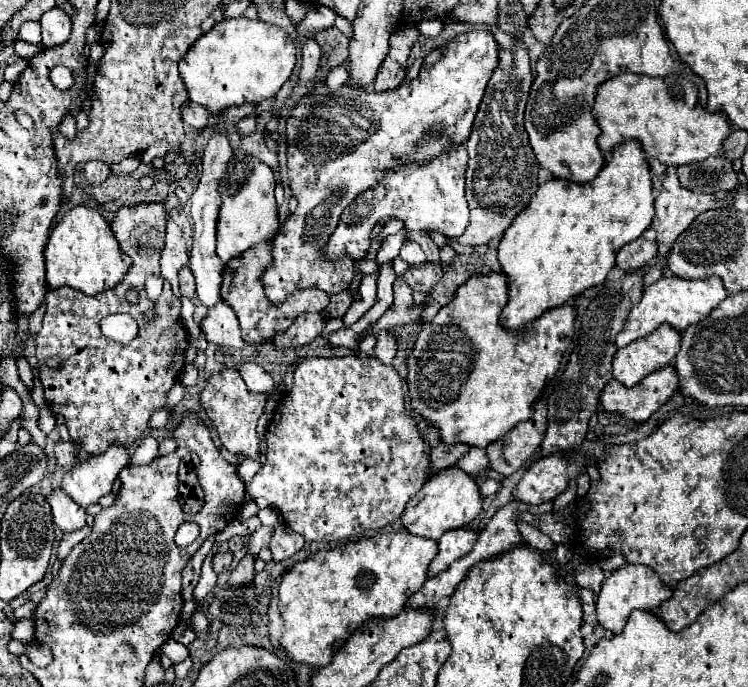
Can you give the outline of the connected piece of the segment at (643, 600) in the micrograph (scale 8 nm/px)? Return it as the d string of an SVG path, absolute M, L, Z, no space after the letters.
M624 564L622 568L614 570L602 584L602 590L596 598L596 618L602 628L610 630L612 634L622 632L626 620L634 608L642 610L656 610L664 600L672 596L672 588L668 588L660 576L644 564Z

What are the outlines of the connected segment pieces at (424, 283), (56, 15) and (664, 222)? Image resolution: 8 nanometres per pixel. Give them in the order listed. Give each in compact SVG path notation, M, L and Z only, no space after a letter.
M426 262L426 264L410 266L402 278L406 280L406 284L408 284L414 292L424 292L424 294L426 294L426 292L430 292L430 290L440 282L442 276L444 276L442 264Z
M58 6L48 10L42 16L40 24L42 24L42 44L46 48L64 44L68 40L68 36L70 36L70 30L72 30L70 16L62 8L58 8Z
M668 168L668 176L664 180L662 192L654 200L654 220L652 228L658 232L656 242L672 246L676 236L698 216L708 210L726 206L725 201L717 200L713 194L694 192L684 188L676 178L676 168Z

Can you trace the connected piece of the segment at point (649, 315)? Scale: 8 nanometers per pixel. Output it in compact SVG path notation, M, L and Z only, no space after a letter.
M662 276L658 282L654 282L652 286L648 286L644 290L642 300L632 308L632 312L624 324L624 330L616 336L616 348L628 346L630 342L650 334L652 330L656 330L664 322L668 322L676 330L684 332L688 326L696 324L706 314L710 314L710 310L714 310L726 296L728 296L728 292L718 276L710 276L704 280L686 280L686 278L678 278L678 276L670 276L670 278Z

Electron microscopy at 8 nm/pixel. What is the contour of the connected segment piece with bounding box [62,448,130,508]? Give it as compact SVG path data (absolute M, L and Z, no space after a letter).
M110 448L110 452L92 456L86 462L76 464L66 472L62 490L82 508L96 504L104 494L112 492L112 484L118 472L130 464L130 456L124 448Z

